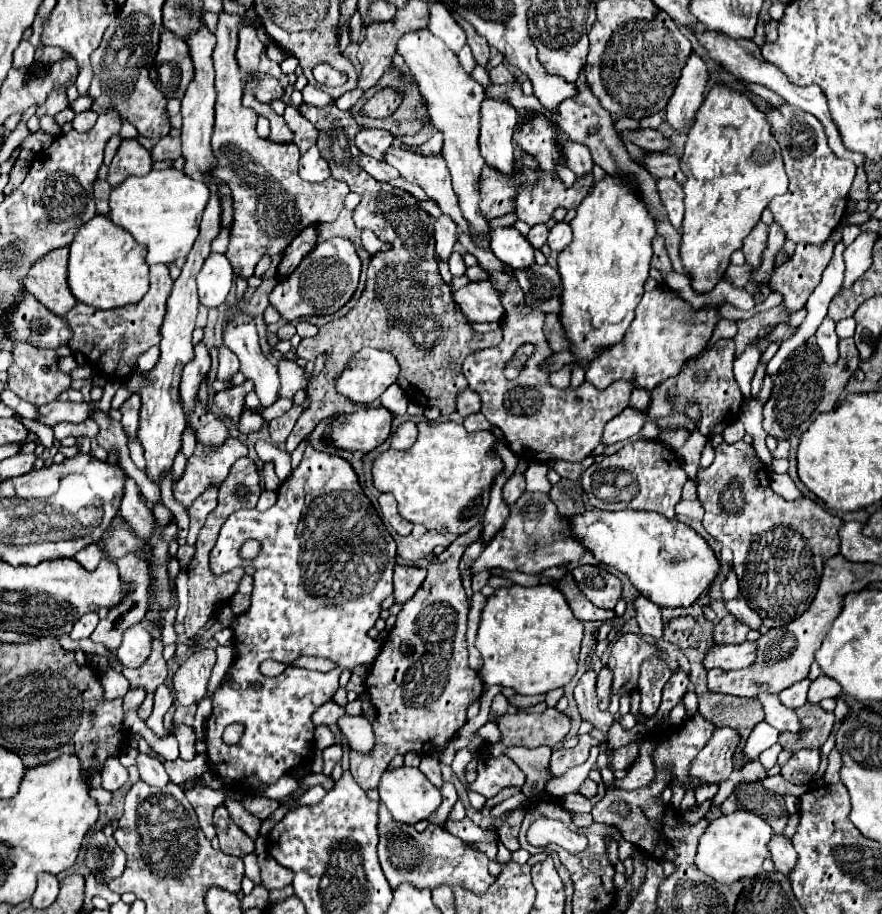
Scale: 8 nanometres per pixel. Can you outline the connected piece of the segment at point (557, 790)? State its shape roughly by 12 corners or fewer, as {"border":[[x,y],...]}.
{"border":[[599,746],[591,748],[585,764],[549,780],[545,790],[563,798],[577,792],[596,763]]}

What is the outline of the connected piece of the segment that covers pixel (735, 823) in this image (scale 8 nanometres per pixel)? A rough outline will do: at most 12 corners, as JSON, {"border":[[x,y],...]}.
{"border":[[737,810],[699,838],[695,866],[721,884],[751,878],[771,826]]}

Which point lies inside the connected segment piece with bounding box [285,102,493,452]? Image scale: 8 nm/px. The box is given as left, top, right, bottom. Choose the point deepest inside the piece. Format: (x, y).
(429, 343)

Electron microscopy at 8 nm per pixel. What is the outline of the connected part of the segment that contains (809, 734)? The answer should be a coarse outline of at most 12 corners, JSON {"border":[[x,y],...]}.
{"border":[[819,704],[797,708],[803,730],[781,732],[791,752],[819,750],[833,732],[835,716]]}

